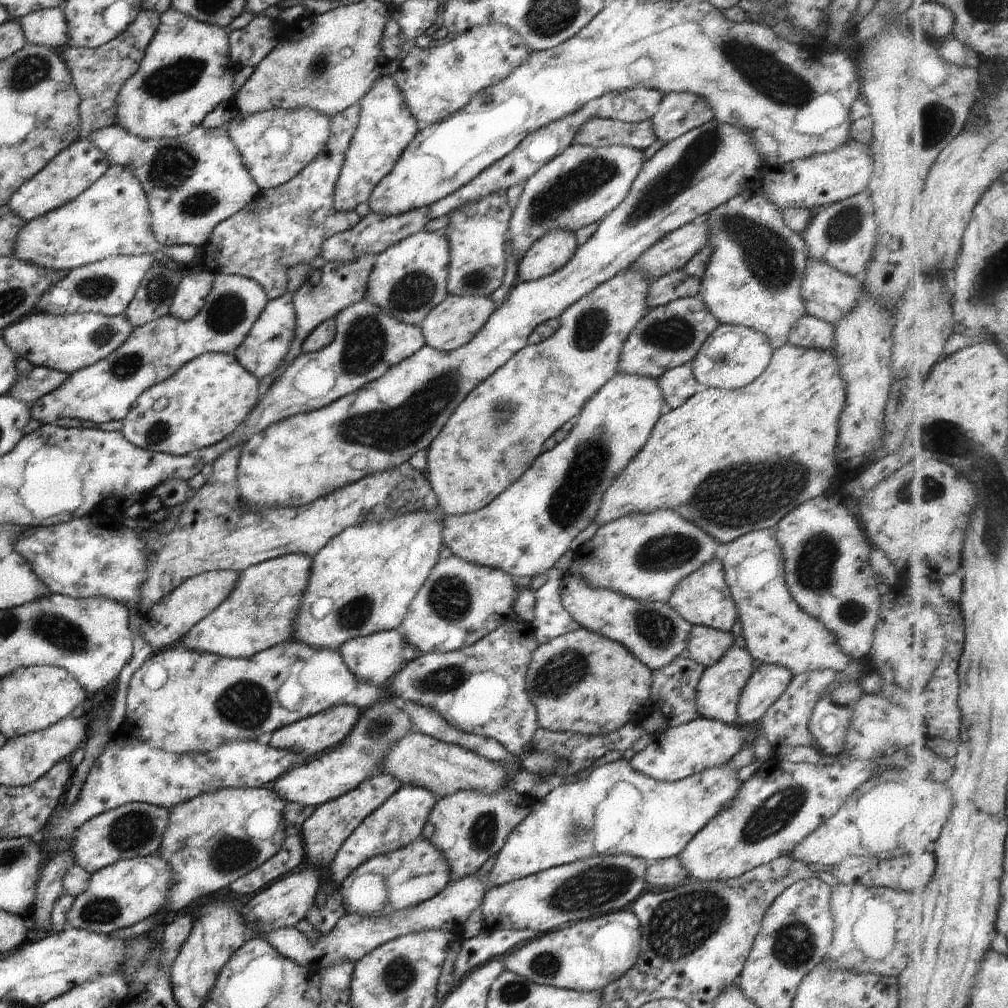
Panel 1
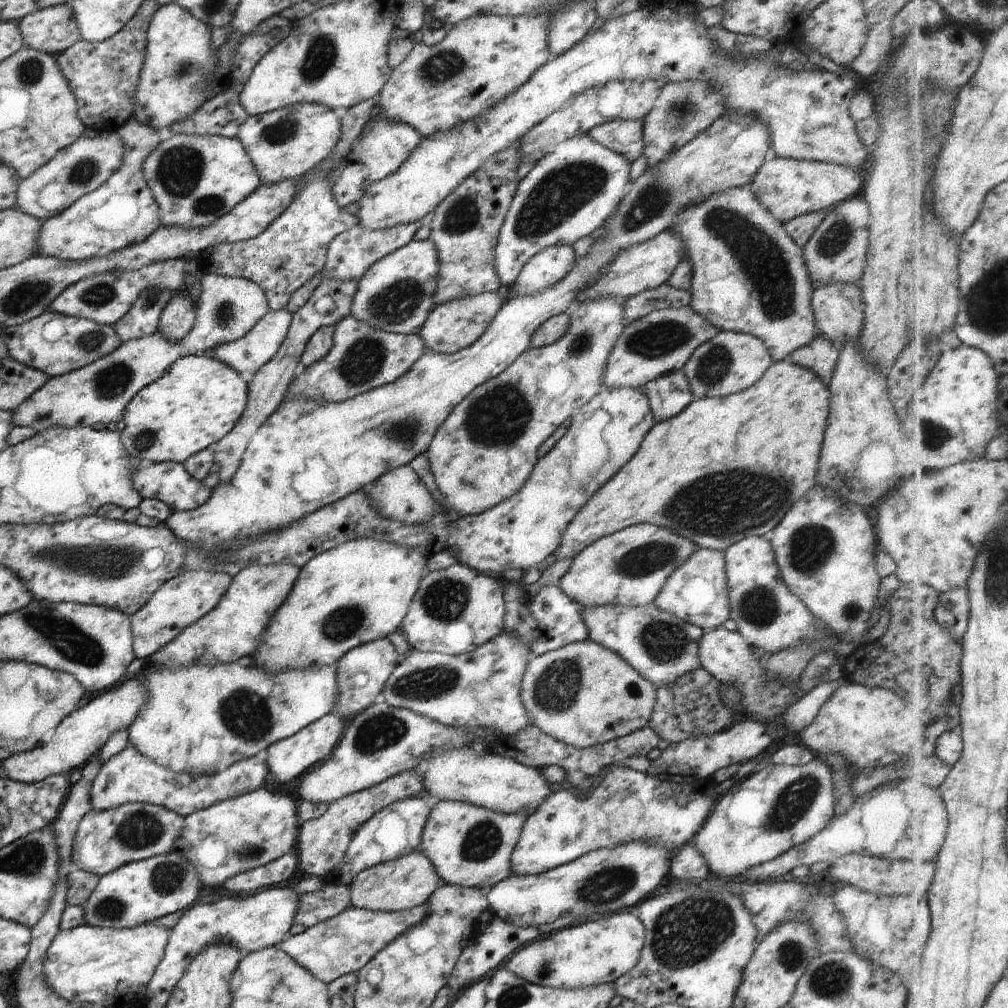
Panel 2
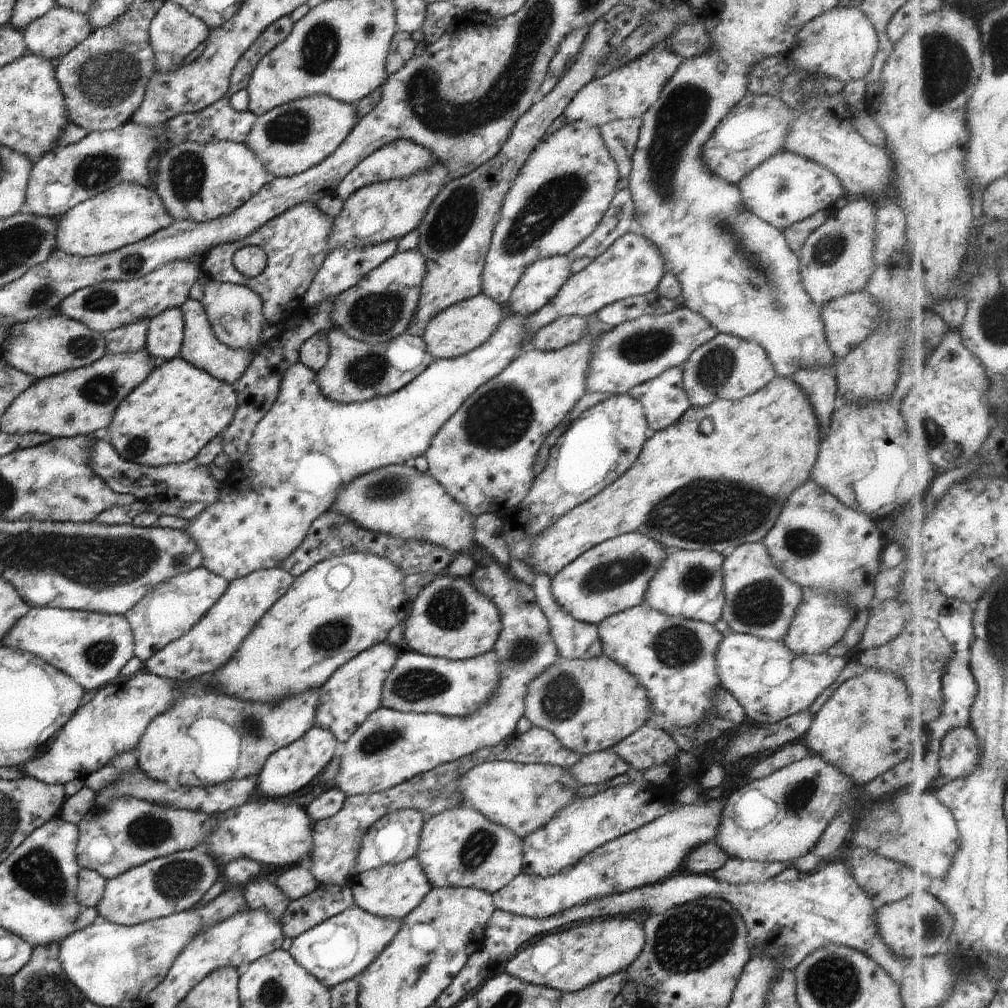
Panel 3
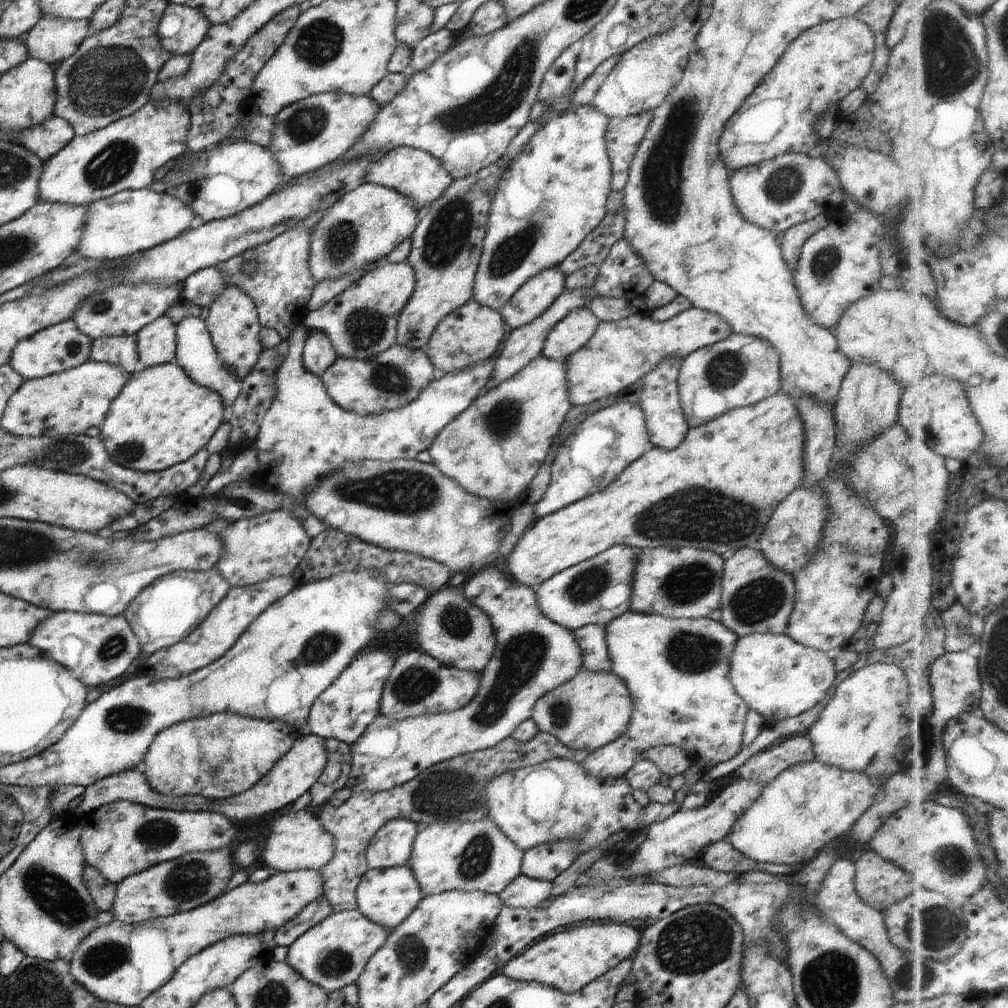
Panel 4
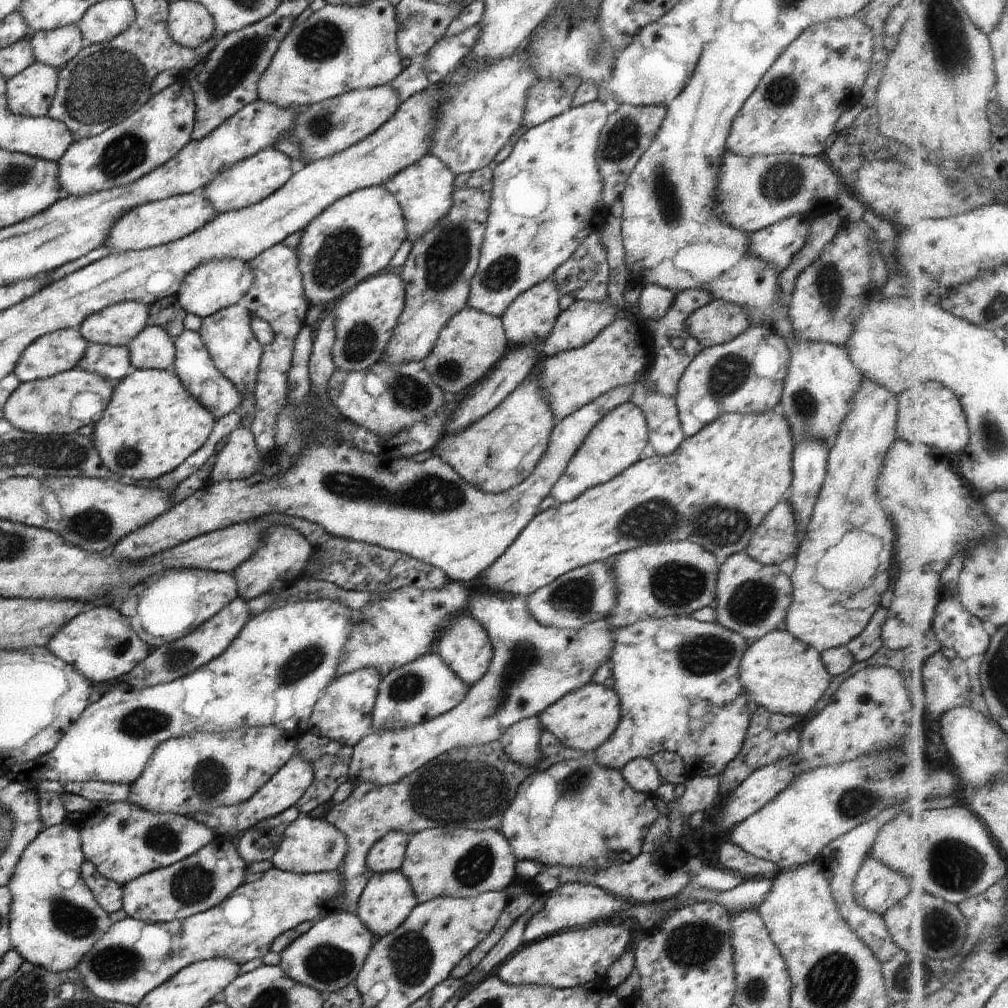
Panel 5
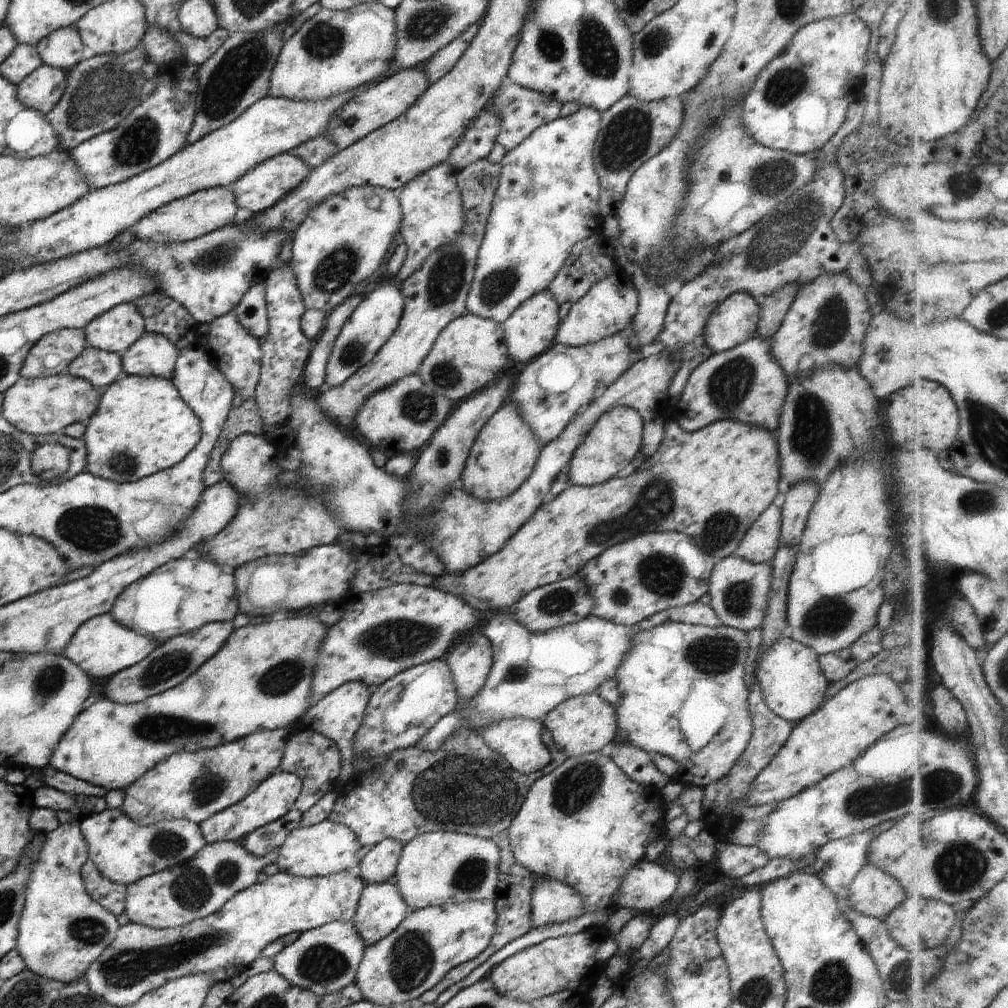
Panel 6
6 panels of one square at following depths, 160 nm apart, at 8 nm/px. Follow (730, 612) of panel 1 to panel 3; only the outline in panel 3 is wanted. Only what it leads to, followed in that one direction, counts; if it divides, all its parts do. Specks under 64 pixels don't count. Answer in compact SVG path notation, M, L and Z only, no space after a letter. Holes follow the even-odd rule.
M677 549L662 560L648 583L643 604L671 617L715 624L721 619L725 605L723 562L725 556L718 551Z

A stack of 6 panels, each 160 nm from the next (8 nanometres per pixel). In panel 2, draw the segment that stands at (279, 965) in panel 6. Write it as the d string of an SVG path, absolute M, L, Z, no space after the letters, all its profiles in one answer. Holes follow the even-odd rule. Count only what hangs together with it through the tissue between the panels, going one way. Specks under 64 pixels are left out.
M422 904L386 913L349 907L334 918L304 930L302 934L288 935L280 944L276 944L276 948L286 952L297 964L328 985L340 976L355 974L364 968L380 950L401 936L402 932L422 923L428 916L428 908L428 904Z

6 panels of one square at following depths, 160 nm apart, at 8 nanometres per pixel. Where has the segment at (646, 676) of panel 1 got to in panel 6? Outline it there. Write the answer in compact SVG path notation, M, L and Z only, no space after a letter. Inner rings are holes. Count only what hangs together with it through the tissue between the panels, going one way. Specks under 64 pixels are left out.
M597 693L580 695L561 702L542 718L554 744L568 757L601 751L617 738L616 709Z

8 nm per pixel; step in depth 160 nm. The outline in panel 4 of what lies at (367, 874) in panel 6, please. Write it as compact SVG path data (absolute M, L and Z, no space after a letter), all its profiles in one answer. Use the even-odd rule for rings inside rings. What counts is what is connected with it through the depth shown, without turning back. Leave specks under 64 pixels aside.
M410 819L388 821L370 839L365 859L370 869L387 869L407 864L412 845L423 826Z

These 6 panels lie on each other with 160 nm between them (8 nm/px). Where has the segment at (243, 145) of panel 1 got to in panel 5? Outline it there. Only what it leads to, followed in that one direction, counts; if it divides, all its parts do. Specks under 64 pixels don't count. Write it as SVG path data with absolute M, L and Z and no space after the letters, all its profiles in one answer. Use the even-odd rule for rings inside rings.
M386 84L376 88L354 90L318 102L318 104L297 109L292 134L298 140L298 148L302 152L300 160L307 165L314 161L330 158L330 156L355 146L390 121L395 116L400 104L396 90Z

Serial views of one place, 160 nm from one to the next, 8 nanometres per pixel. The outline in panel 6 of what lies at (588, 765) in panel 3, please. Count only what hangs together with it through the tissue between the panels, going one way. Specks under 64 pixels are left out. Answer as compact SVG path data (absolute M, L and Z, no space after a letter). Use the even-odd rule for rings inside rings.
M669 622L645 631L637 630L633 638L631 651L624 657L615 676L620 693L620 702L615 710L617 714L616 742L634 744L635 747L645 750L649 754L658 753L672 758L678 764L677 774L672 777L672 780L688 787L700 786L703 788L710 783L718 782L723 776L726 776L742 756L753 731L753 720L748 708L750 688L744 684L744 663L749 650L748 642L747 634L743 630L734 627L705 627ZM682 708L686 708L686 728L682 728Z

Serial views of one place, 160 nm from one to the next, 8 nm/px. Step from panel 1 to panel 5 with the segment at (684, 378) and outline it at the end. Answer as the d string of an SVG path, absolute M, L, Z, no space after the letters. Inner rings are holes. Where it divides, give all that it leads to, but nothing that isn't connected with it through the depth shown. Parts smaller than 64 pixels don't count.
M686 290L676 294L674 303L665 316L659 320L645 320L641 323L646 335L654 339L654 354L643 381L634 384L630 403L638 406L644 414L649 436L649 450L660 456L670 456L686 438L681 430L676 407L677 387L684 370L703 350L703 347L686 332L686 318L698 308L709 304L712 294L706 290Z

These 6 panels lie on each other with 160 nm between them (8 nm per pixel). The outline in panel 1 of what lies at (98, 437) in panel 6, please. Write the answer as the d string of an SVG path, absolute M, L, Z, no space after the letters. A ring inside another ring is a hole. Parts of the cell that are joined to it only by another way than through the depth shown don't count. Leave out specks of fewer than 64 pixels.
M206 353L181 366L169 379L148 388L137 398L133 408L122 420L121 434L136 447L182 457L220 443L236 434L247 422L258 404L262 391L262 380L250 374L228 353Z

